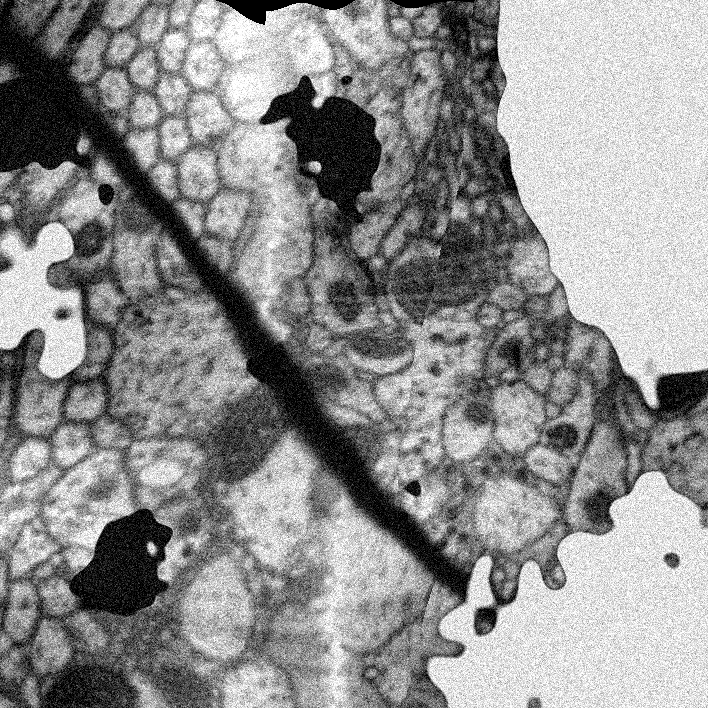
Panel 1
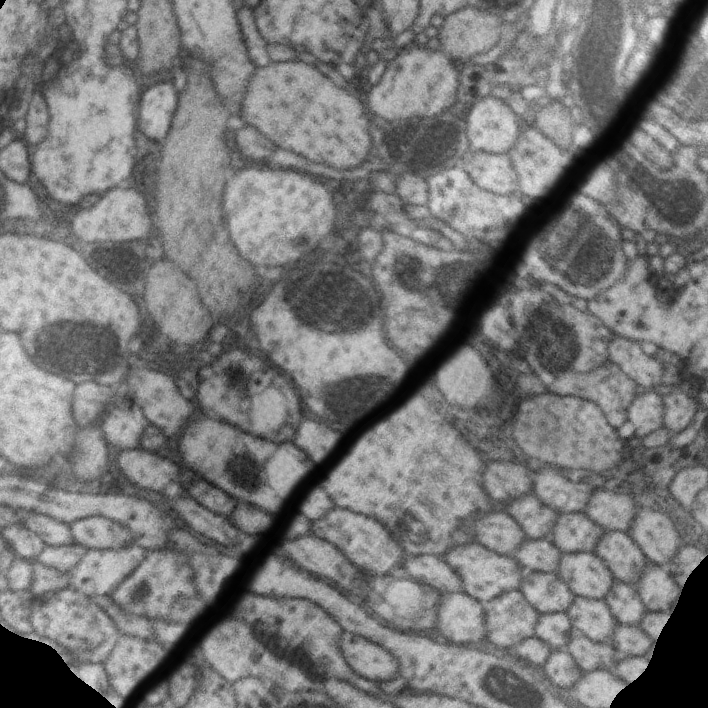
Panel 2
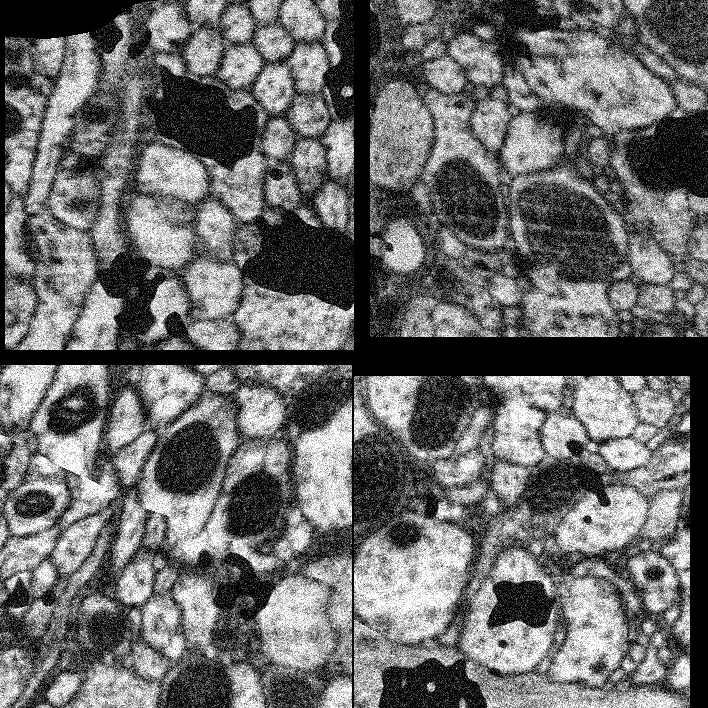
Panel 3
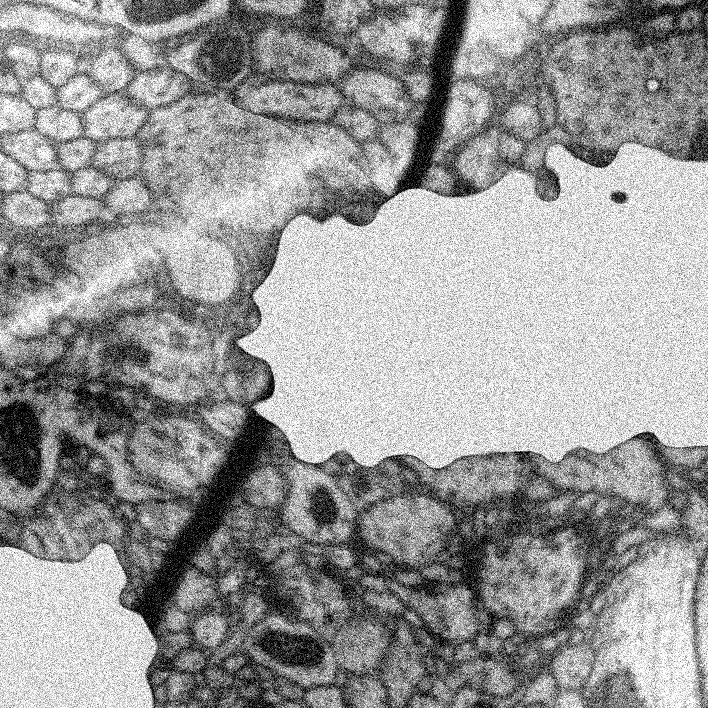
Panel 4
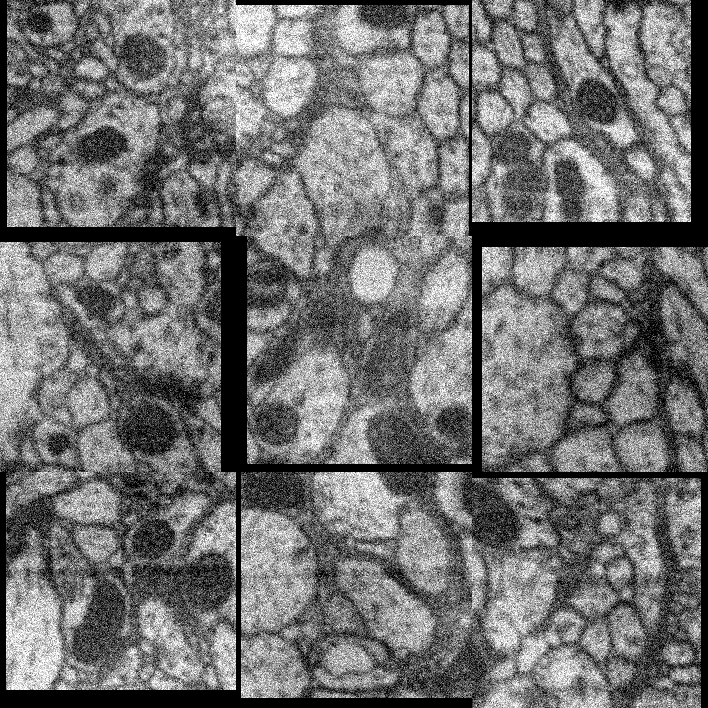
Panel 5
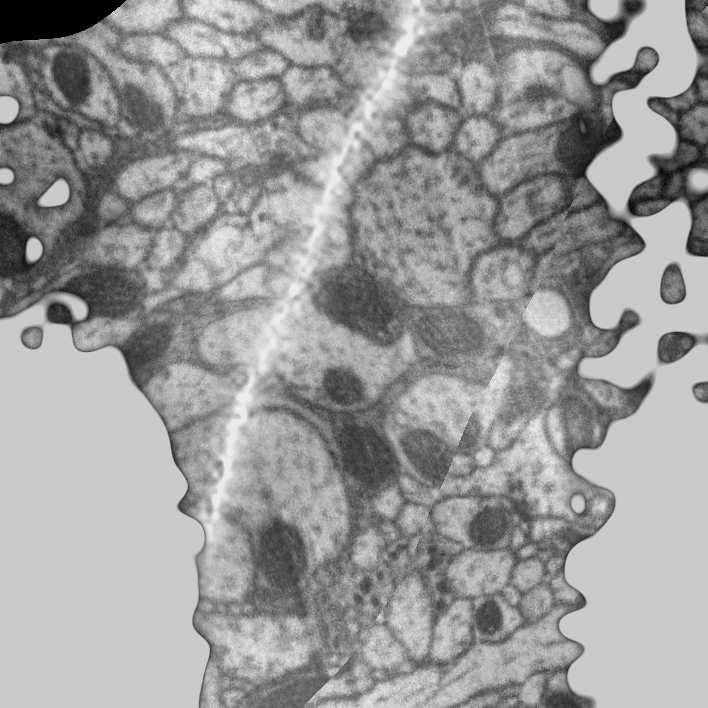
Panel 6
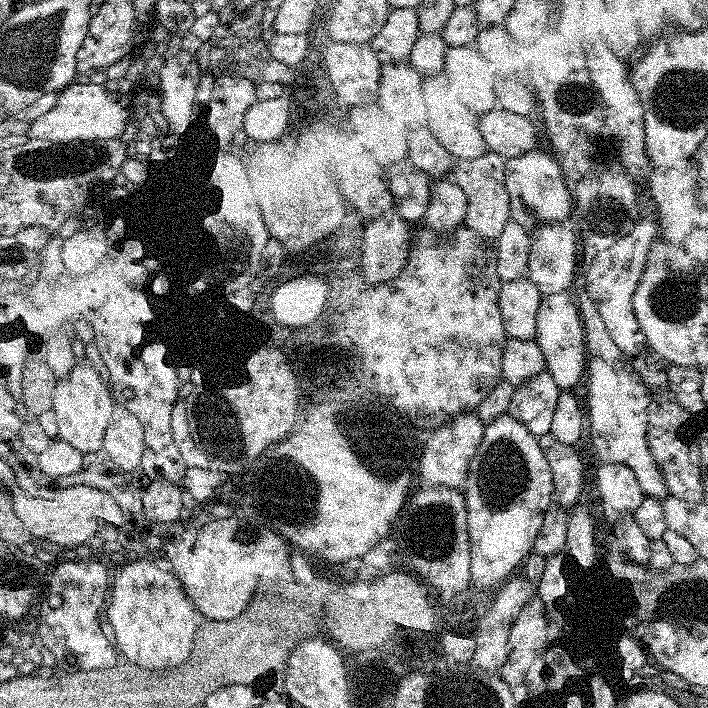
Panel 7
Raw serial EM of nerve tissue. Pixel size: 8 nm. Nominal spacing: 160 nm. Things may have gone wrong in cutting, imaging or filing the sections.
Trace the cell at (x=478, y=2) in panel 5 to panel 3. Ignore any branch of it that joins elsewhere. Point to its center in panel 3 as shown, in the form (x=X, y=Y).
(x=238, y=22)

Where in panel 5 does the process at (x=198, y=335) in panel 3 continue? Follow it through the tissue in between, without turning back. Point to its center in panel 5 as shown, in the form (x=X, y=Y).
(x=593, y=381)

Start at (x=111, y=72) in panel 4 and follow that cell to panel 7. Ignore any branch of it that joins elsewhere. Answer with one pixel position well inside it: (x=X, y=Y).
(x=536, y=189)

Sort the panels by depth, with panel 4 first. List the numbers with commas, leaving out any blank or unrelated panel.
4, 2, 3, 7, 1, 6, 5

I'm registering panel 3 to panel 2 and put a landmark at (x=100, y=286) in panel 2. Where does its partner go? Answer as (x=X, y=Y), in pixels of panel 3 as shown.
(x=258, y=706)

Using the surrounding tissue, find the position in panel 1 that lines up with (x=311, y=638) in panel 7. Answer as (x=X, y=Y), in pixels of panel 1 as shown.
(x=261, y=671)

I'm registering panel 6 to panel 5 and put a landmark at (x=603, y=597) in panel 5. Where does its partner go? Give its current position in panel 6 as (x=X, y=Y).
(x=172, y=193)

